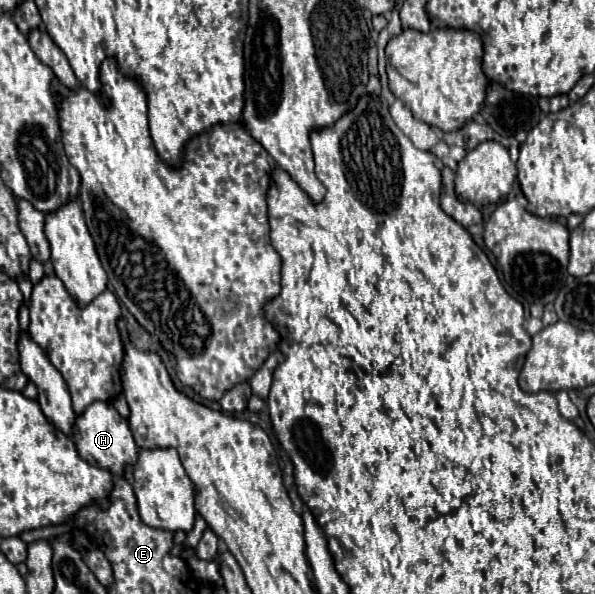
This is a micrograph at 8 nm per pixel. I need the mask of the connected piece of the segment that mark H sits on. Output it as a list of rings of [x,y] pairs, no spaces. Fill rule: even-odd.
[[[96,400],[80,416],[76,416],[76,422],[72,426],[72,438],[82,460],[98,468],[108,468],[112,474],[124,474],[124,466],[134,464],[138,456],[138,446],[132,438],[128,420],[122,418],[110,402]]]

